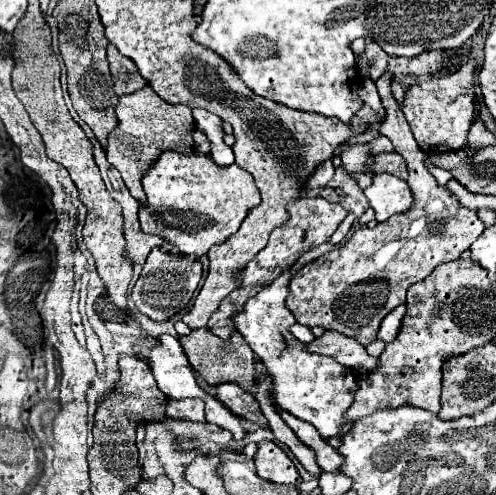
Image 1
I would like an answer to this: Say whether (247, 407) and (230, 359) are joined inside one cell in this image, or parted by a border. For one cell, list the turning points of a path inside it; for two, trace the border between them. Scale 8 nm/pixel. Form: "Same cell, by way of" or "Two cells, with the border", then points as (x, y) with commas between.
Two cells, with the border (216, 387), (225, 382), (234, 382), (247, 392), (255, 395)

